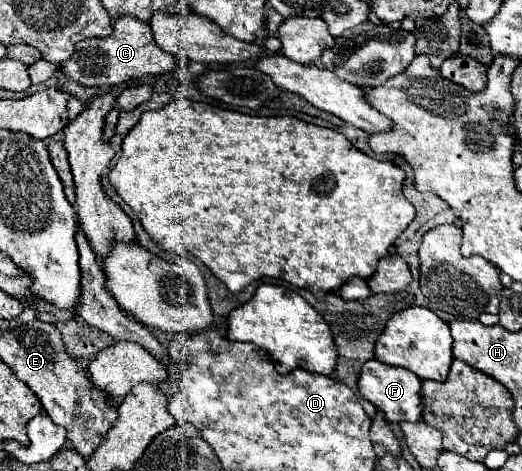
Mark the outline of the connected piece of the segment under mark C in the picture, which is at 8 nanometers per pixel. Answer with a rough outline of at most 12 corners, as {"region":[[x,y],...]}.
{"region":[[114,22],[76,44],[62,70],[84,86],[122,86],[172,72],[148,22]]}

